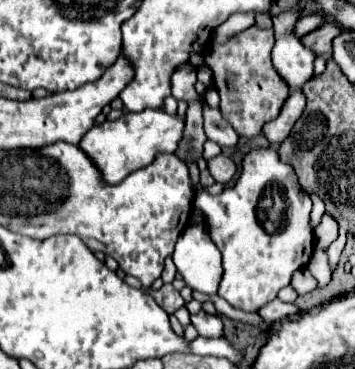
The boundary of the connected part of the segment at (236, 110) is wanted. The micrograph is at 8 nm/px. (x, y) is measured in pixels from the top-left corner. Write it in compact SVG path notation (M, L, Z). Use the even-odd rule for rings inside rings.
M252 26L238 32L226 44L214 44L208 52L204 52L204 60L212 68L212 80L220 94L220 112L240 136L252 138L260 134L262 126L280 114L280 108L290 94L288 84L280 80L280 74L272 66L272 46L274 32Z

